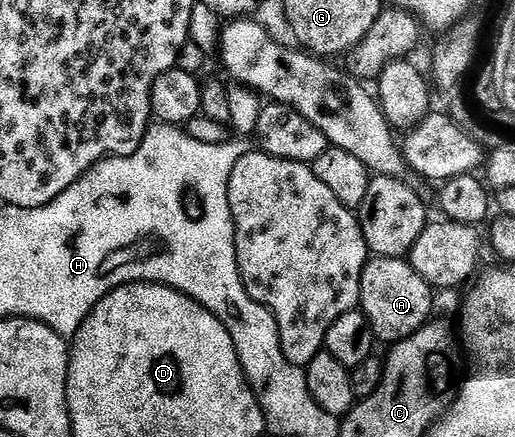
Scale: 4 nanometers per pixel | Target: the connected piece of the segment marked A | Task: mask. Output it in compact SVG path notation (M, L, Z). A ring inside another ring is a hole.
M401 258L369 259L360 276L360 310L369 333L375 338L395 344L427 325L432 308L431 285L413 271L409 261Z

